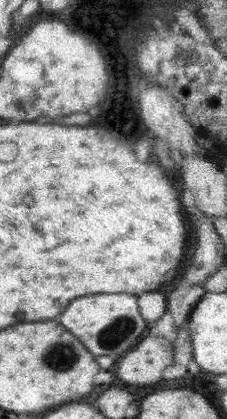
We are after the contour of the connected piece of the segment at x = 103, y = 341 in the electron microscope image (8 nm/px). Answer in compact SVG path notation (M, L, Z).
M93 294L75 298L59 316L59 322L77 336L95 356L121 356L132 350L146 334L149 324L140 315L137 296L133 294Z

